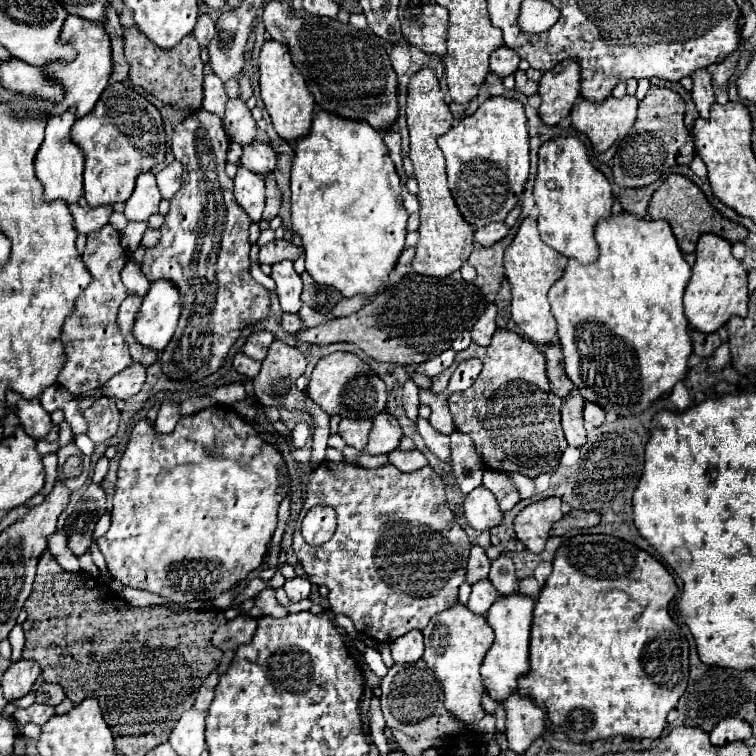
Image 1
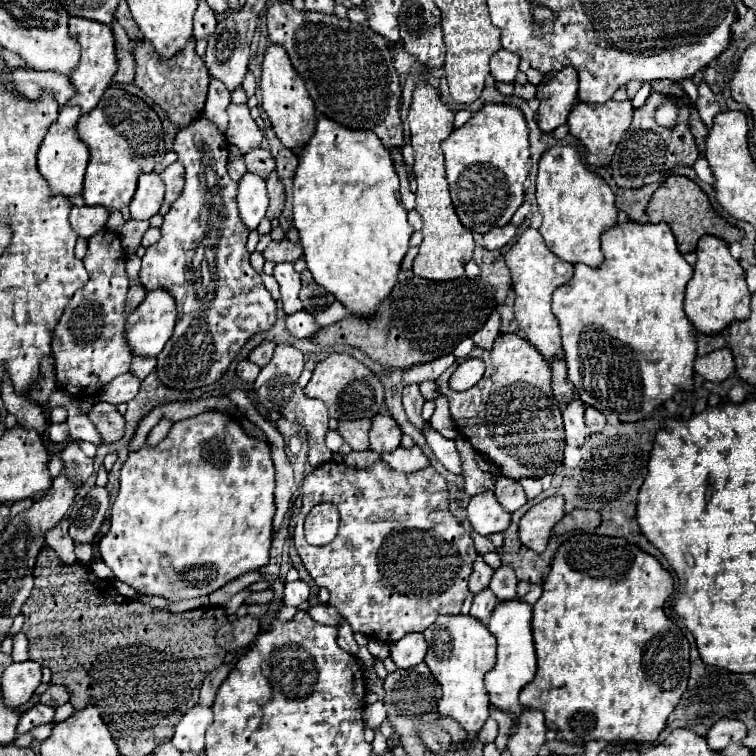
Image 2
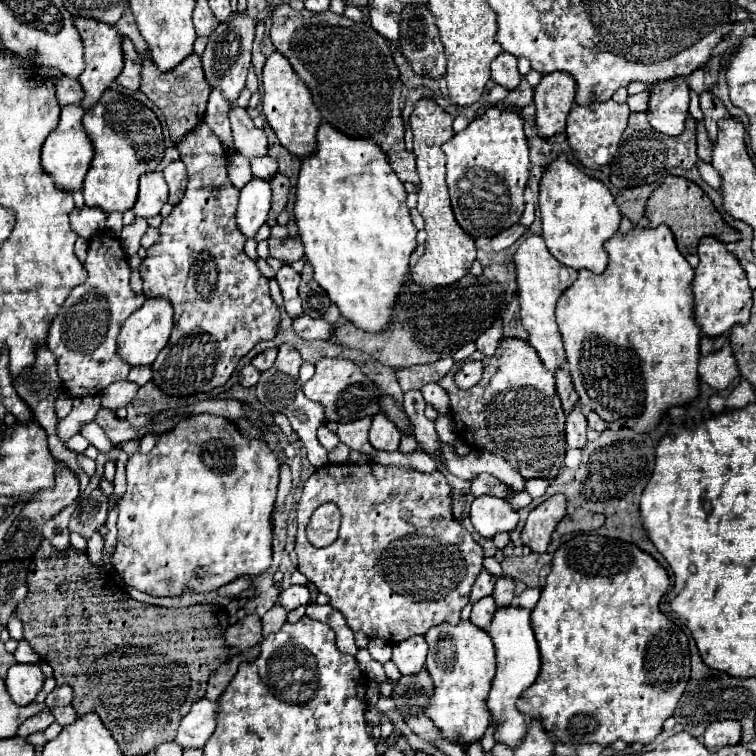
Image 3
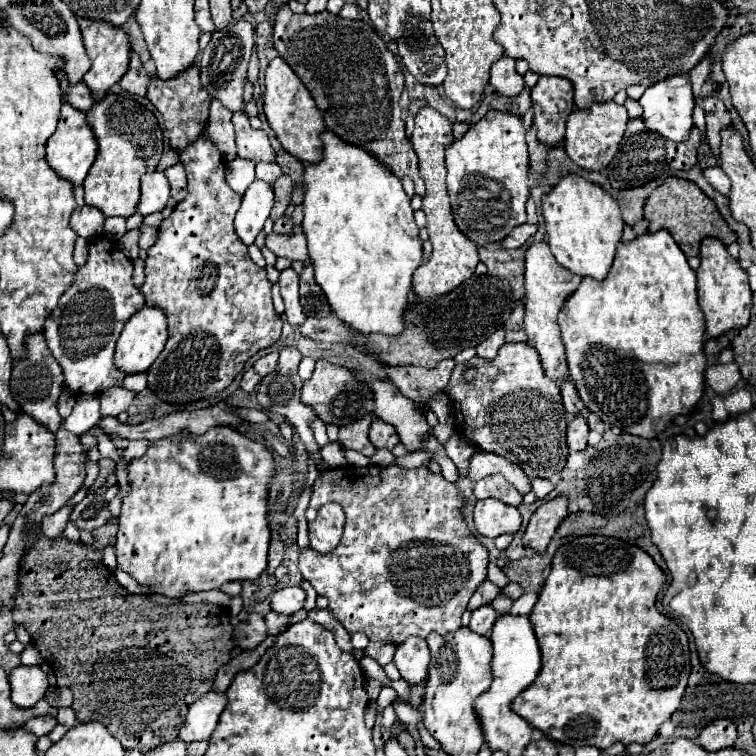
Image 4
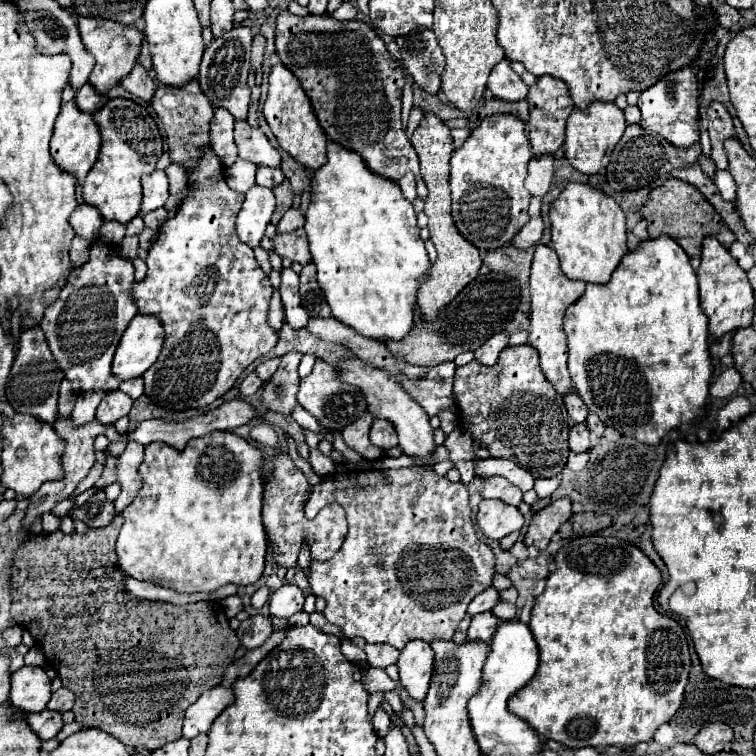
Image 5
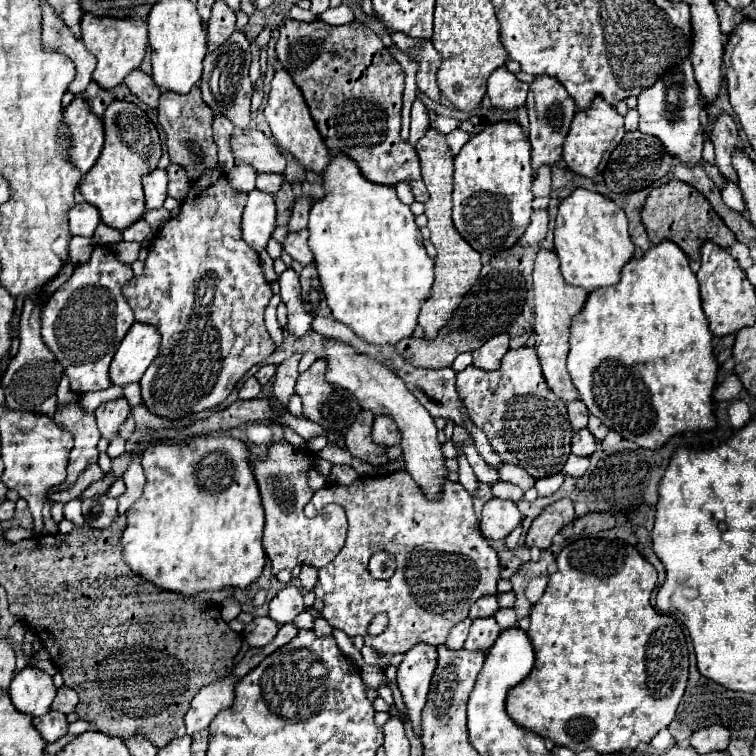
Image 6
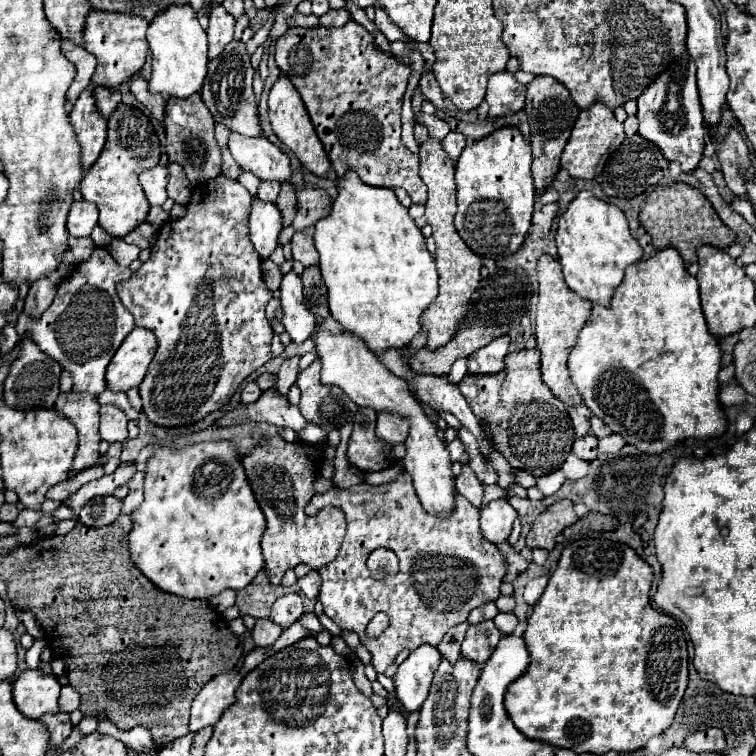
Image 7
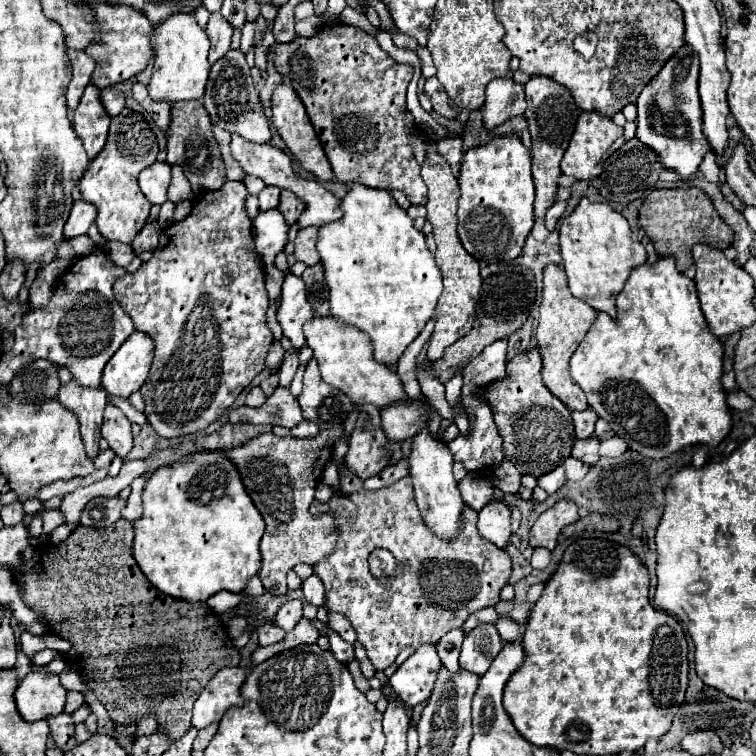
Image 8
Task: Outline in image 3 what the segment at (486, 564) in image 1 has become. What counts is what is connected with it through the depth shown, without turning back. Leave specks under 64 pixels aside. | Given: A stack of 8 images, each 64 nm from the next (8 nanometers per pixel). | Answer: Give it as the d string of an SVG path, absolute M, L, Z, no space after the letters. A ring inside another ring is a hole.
M482 568L482 572L480 572L480 576L476 578L476 582L474 582L474 586L472 586L472 594L470 594L470 602L476 602L476 600L480 600L480 598L484 598L484 596L488 596L488 594L492 594L492 588L494 588L494 576L486 570L486 568Z

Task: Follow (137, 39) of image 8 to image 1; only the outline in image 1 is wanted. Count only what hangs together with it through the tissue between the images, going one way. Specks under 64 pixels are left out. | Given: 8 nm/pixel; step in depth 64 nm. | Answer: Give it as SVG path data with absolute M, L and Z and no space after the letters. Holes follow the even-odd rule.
M70 14L64 20L64 28L60 30L60 44L72 44L72 48L80 50L76 54L76 58L70 60L68 64L64 64L64 60L60 60L56 64L44 64L44 70L48 72L48 76L52 76L52 80L56 80L64 88L64 100L62 102L50 102L50 100L40 100L40 96L20 96L20 94L18 94L18 98L24 106L28 106L30 110L34 110L40 116L62 114L64 110L74 106L76 118L82 118L94 108L102 90L108 86L108 78L112 72L110 38L108 38L108 34L100 22L88 22L80 16Z

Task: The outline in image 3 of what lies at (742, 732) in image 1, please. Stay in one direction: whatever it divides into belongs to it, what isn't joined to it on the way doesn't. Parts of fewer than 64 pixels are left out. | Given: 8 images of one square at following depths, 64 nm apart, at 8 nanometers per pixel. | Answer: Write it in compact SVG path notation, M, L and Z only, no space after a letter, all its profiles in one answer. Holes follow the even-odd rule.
M718 720L708 726L704 732L704 744L710 748L710 752L718 752L724 746L738 744L740 742L740 724L736 720Z

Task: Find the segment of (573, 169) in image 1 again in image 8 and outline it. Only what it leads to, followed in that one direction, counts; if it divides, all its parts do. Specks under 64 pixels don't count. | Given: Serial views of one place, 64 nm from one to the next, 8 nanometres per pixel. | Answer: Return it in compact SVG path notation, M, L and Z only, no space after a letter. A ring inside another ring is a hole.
M586 196L570 216L560 220L560 250L570 292L594 310L610 316L616 316L612 286L624 286L630 270L646 262L646 250L640 242L632 240L628 220L608 204L590 202Z

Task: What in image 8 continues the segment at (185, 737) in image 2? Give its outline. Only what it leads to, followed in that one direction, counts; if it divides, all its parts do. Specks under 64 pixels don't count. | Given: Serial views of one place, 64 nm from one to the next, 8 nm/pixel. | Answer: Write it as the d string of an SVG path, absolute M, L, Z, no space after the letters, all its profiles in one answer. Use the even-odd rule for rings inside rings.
M224 668L200 692L196 704L194 704L194 714L192 714L192 726L194 728L206 728L212 722L220 722L224 712L230 706L240 706L240 686L246 680L246 670L244 668Z

